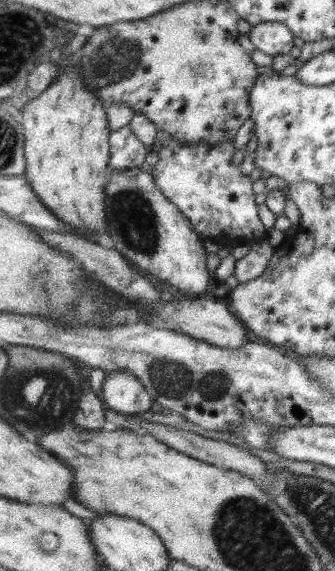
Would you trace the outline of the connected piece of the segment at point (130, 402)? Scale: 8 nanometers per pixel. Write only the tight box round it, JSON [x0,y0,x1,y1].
[102,371,152,414]

